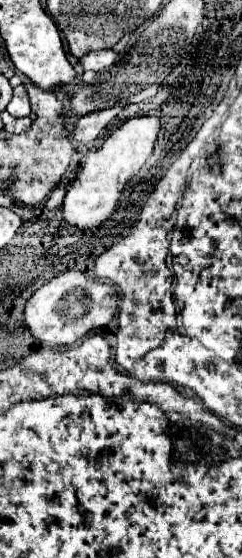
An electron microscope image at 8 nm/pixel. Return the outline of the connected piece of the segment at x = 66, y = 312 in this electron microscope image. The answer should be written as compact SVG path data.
M70 270L40 286L26 302L26 326L42 346L72 346L94 328L104 328L118 312L118 292L112 284L96 284L86 272Z

